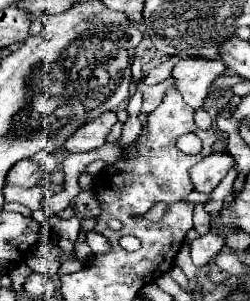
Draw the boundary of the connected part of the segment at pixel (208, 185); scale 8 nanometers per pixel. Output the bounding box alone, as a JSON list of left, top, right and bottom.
[190,153,234,193]

